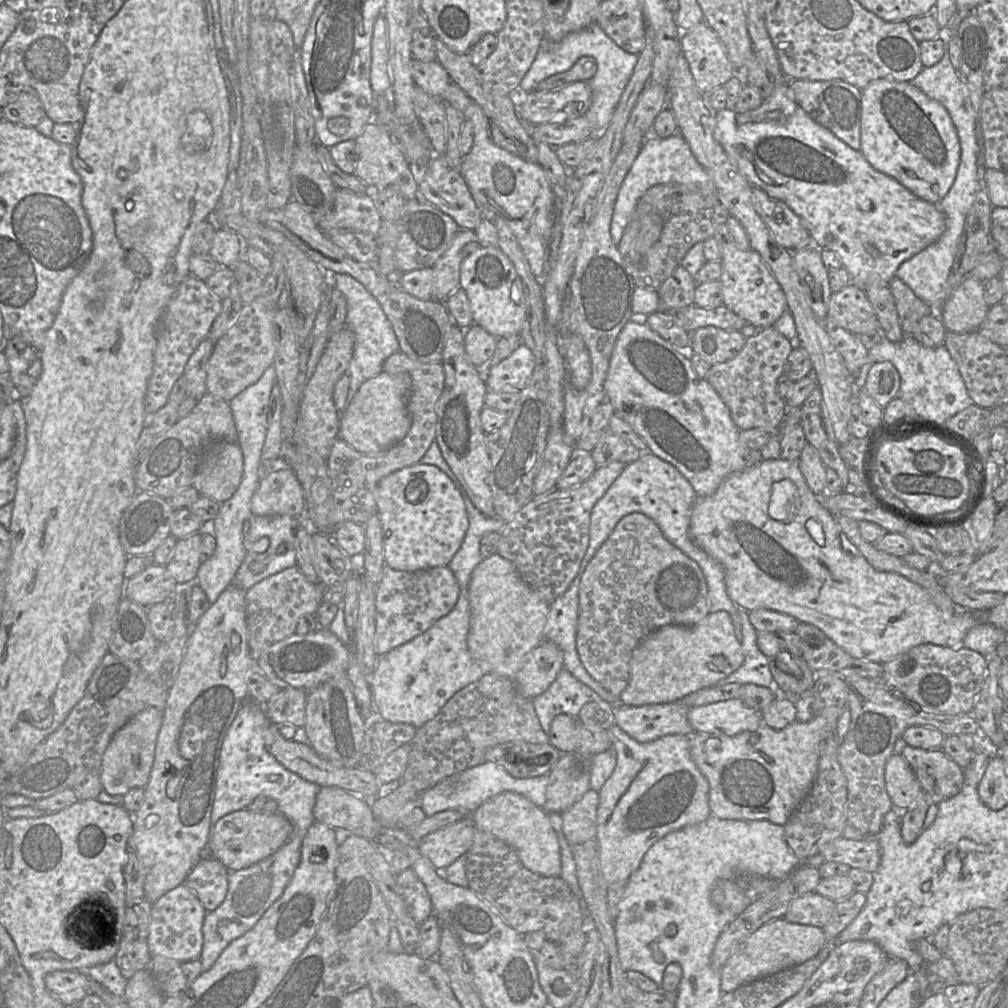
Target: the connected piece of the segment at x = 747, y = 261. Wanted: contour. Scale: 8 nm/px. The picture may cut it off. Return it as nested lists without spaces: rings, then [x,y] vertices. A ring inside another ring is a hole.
[[[725,224],[717,227],[713,238],[721,249],[722,273],[719,280],[722,305],[744,319],[747,324],[762,329],[773,326],[787,310],[787,300],[766,263],[756,251],[738,249]]]

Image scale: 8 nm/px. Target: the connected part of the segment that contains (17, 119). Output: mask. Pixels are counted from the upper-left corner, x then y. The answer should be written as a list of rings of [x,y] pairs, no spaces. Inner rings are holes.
[[[21,93],[3,107],[1,116],[3,121],[35,128],[40,120],[46,115],[43,104],[37,95]]]

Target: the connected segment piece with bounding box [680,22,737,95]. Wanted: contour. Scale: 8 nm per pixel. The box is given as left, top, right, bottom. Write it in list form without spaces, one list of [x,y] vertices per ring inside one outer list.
[[[706,22],[682,33],[680,49],[698,89],[704,95],[724,87],[737,75],[720,39]]]

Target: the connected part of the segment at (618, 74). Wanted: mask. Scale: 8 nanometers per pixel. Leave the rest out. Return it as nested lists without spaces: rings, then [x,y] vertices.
[[[593,22],[584,29],[571,32],[560,41],[552,41],[544,37],[533,64],[519,86],[525,91],[533,91],[546,78],[569,70],[582,56],[591,56],[597,63],[596,74],[586,81],[592,90],[592,103],[585,116],[594,133],[604,133],[632,76],[638,55],[629,53],[618,46],[598,23]]]

